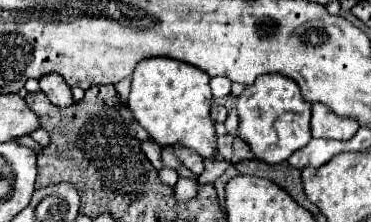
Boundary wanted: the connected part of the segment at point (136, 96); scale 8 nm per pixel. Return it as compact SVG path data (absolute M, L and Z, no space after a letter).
M153 57L141 61L131 75L129 109L159 147L185 145L205 159L215 159L217 143L211 111L209 75L183 61Z

